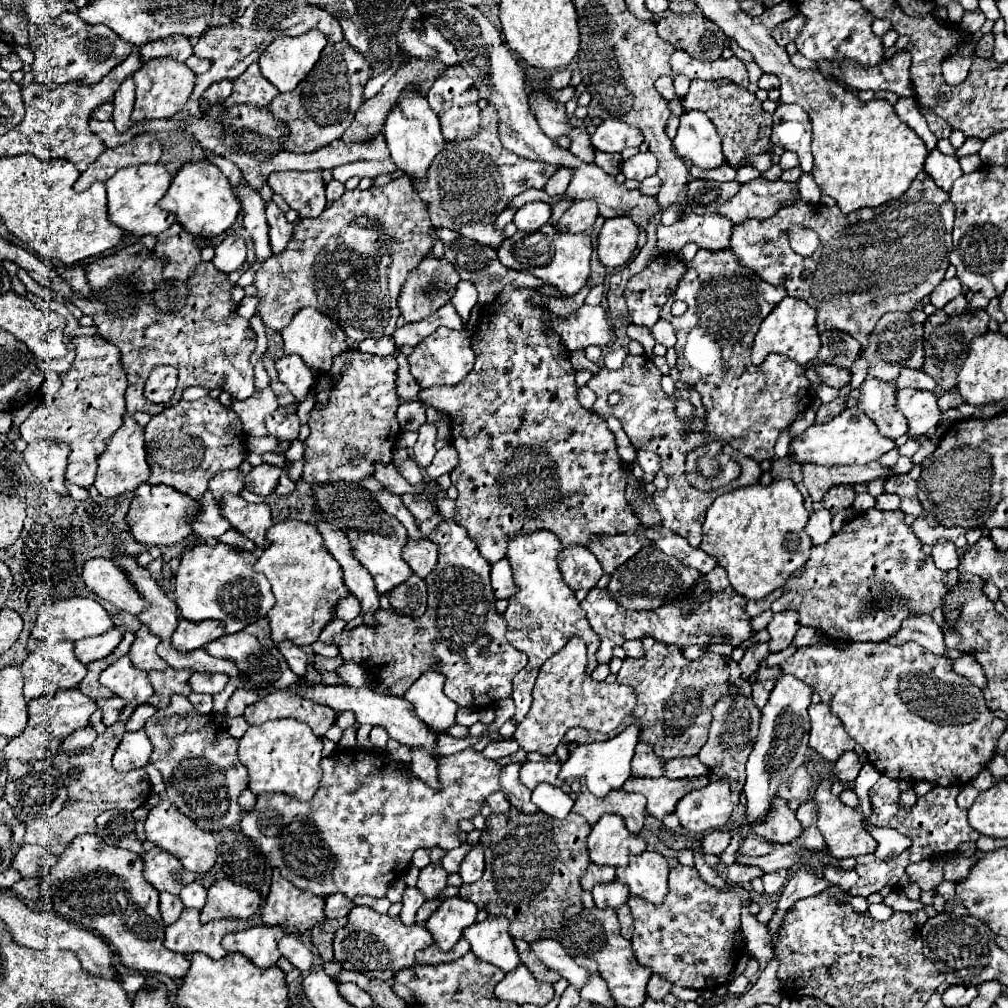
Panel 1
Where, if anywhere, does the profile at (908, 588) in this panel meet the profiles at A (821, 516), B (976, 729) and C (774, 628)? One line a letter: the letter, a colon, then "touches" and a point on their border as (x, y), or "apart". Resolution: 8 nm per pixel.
A: touches (825, 542)
B: touches (865, 641)
C: touches (791, 611)

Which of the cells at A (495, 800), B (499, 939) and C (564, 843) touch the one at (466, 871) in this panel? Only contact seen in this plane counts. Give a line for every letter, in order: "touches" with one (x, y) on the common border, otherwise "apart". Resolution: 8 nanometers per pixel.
A: apart
B: apart
C: touches (484, 865)

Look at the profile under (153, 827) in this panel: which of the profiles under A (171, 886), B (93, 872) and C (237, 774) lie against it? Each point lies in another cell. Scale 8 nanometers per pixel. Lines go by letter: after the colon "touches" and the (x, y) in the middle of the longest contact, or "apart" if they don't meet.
A: touches (176, 858)
B: apart
C: touches (190, 818)

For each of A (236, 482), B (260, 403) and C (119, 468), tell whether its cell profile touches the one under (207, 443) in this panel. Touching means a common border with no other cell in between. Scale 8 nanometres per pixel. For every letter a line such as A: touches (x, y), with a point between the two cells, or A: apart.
A: touches (219, 472)
B: touches (240, 420)
C: touches (146, 455)

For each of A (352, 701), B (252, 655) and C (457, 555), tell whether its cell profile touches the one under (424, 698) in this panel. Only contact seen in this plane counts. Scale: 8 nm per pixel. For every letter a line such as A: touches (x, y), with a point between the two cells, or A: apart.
A: touches (418, 717)
B: apart
C: touches (443, 685)

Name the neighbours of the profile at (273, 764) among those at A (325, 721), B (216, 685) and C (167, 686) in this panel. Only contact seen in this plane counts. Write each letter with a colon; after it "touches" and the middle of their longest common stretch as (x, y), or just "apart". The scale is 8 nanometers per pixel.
A: touches (290, 718)
B: apart
C: apart

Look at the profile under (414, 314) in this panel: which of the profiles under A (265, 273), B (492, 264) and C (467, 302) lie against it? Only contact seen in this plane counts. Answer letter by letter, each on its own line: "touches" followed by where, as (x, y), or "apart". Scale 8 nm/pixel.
A: touches (406, 279)
B: touches (453, 266)
C: touches (454, 290)

